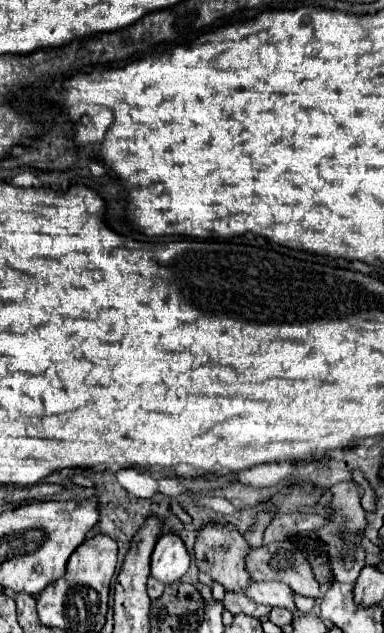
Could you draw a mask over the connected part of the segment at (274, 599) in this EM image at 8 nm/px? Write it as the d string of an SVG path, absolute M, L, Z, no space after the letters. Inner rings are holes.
M252 582L248 588L244 588L244 594L252 598L258 604L270 604L270 606L280 606L296 612L294 598L292 598L292 588L280 582Z

